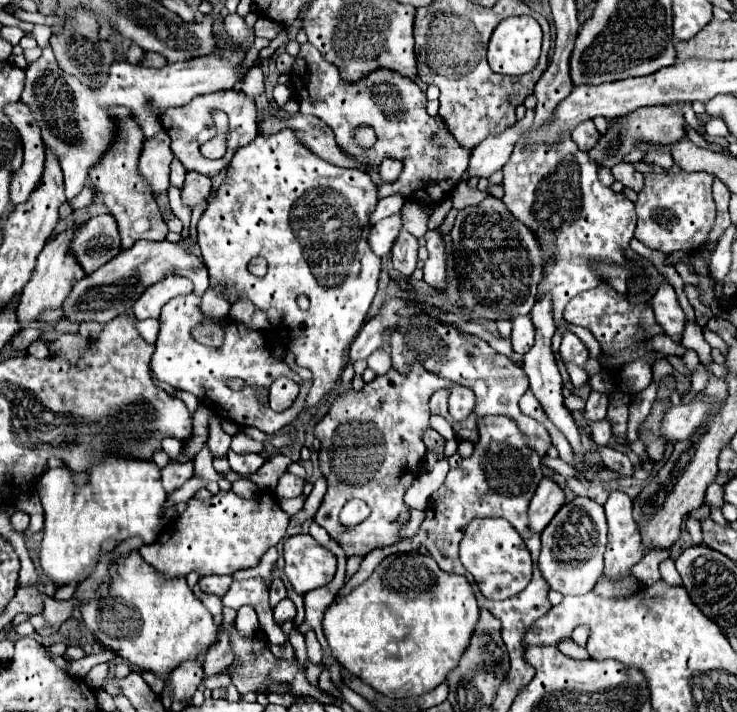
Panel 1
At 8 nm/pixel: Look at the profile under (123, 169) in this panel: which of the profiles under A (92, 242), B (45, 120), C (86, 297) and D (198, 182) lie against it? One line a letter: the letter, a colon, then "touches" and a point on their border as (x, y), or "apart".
A: touches (117, 228)
B: touches (115, 133)
C: touches (144, 240)
D: apart

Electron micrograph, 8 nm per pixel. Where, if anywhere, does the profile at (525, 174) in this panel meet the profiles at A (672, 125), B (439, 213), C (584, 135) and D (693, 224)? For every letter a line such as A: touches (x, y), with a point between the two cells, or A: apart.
A: touches (592, 160)
B: apart
C: touches (577, 144)
D: touches (636, 219)

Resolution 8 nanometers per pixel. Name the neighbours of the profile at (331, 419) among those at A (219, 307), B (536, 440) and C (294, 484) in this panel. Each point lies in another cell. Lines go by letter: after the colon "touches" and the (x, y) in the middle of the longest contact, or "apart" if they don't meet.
A: apart
B: touches (442, 377)
C: apart

